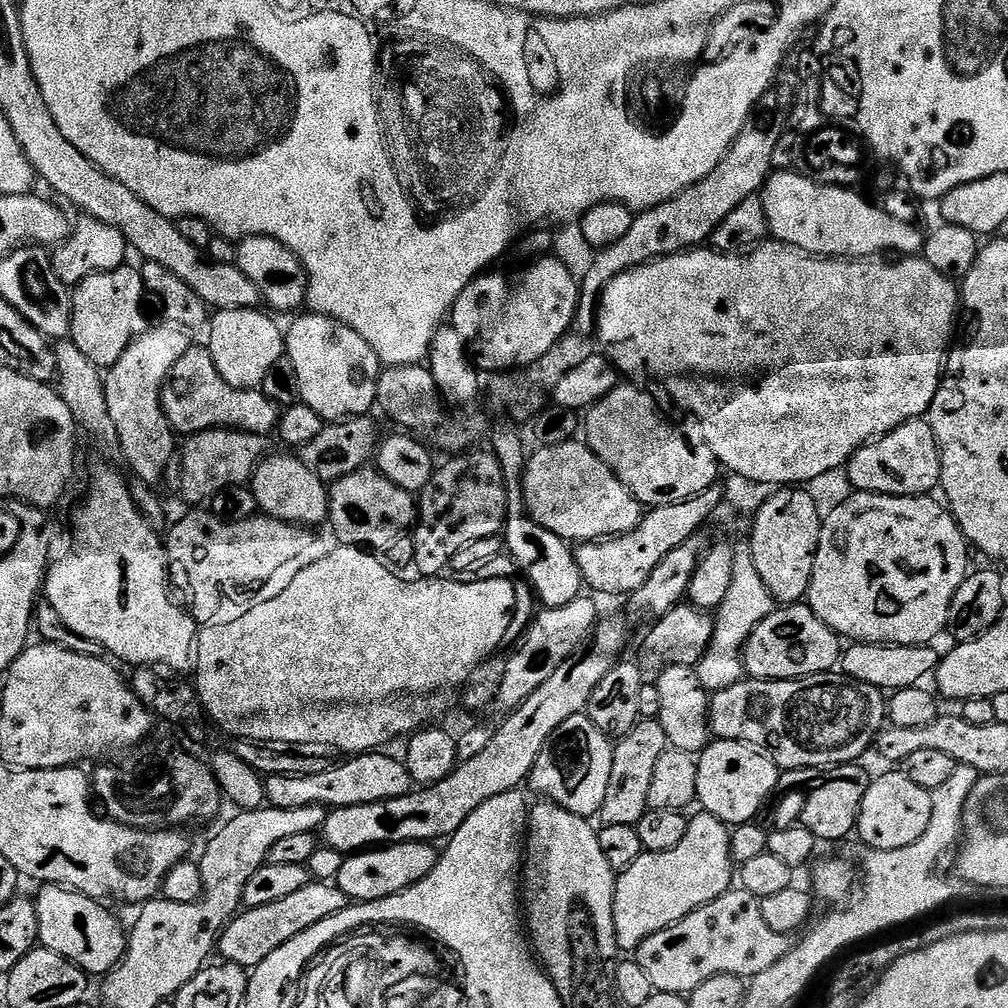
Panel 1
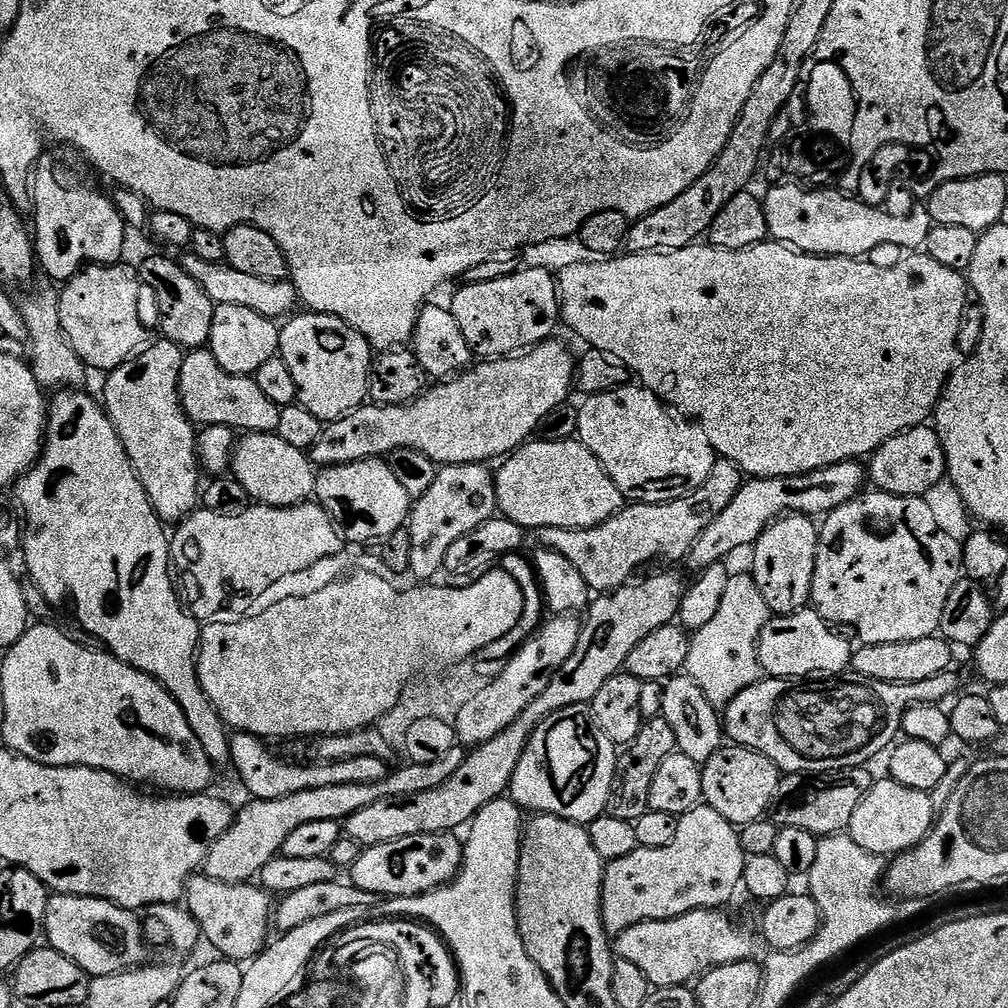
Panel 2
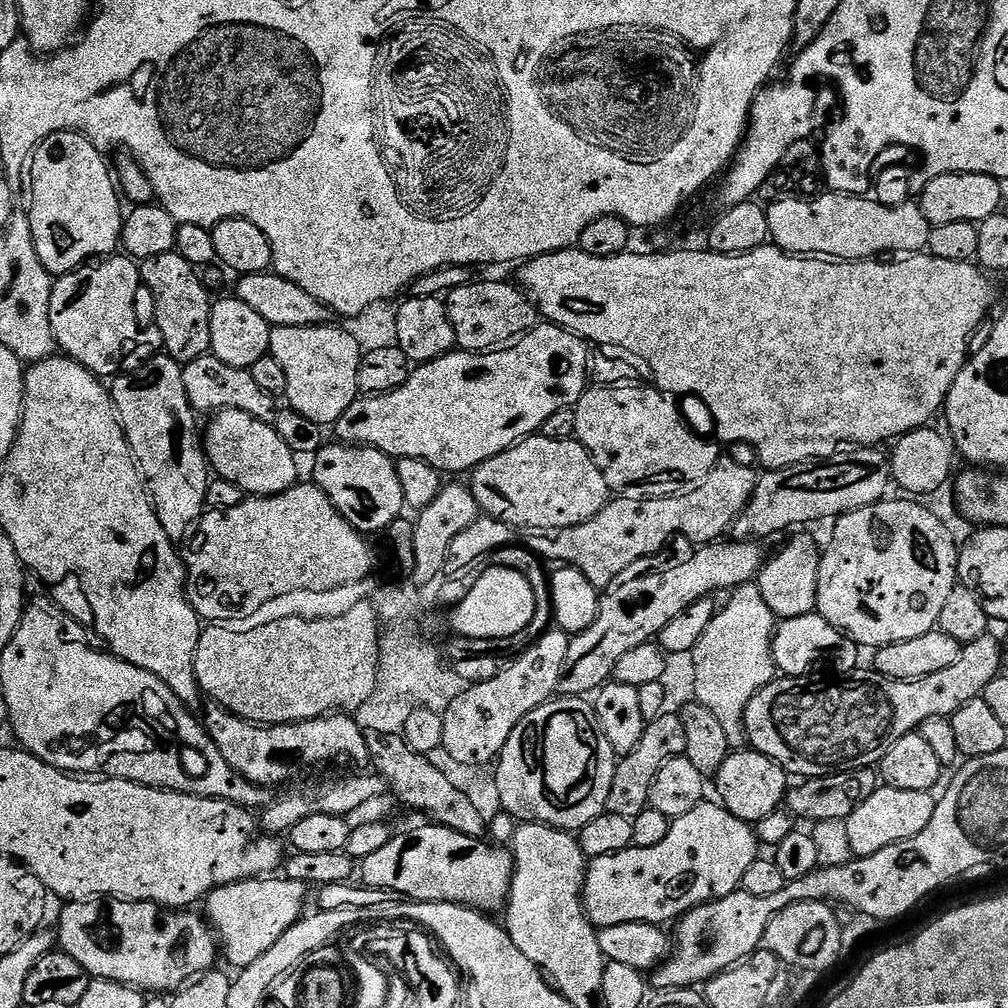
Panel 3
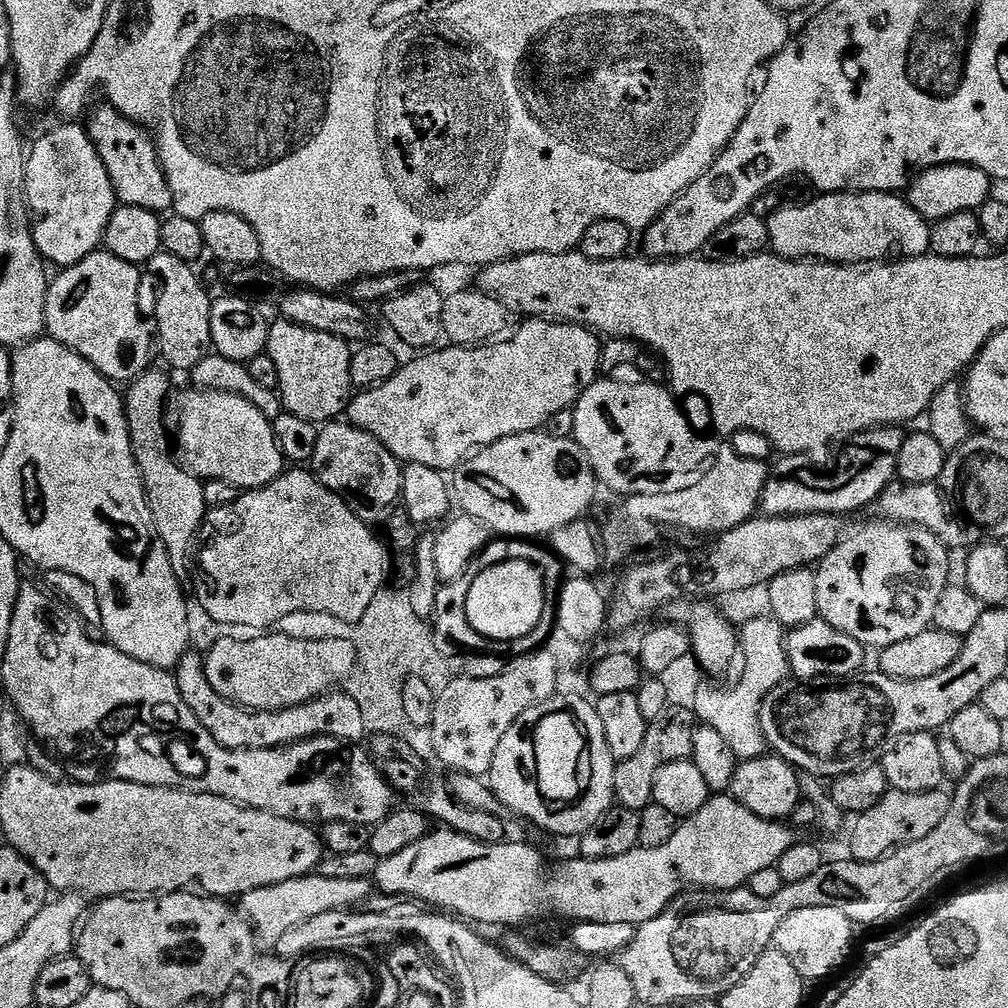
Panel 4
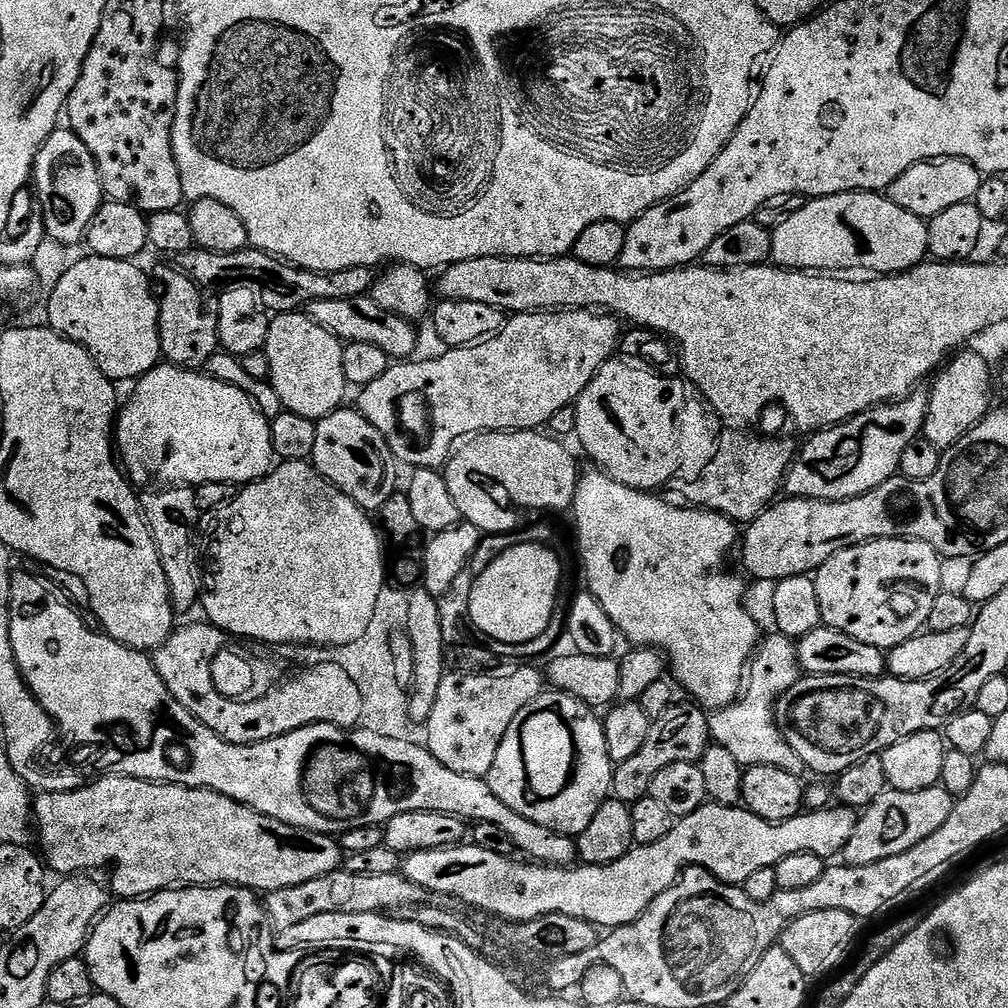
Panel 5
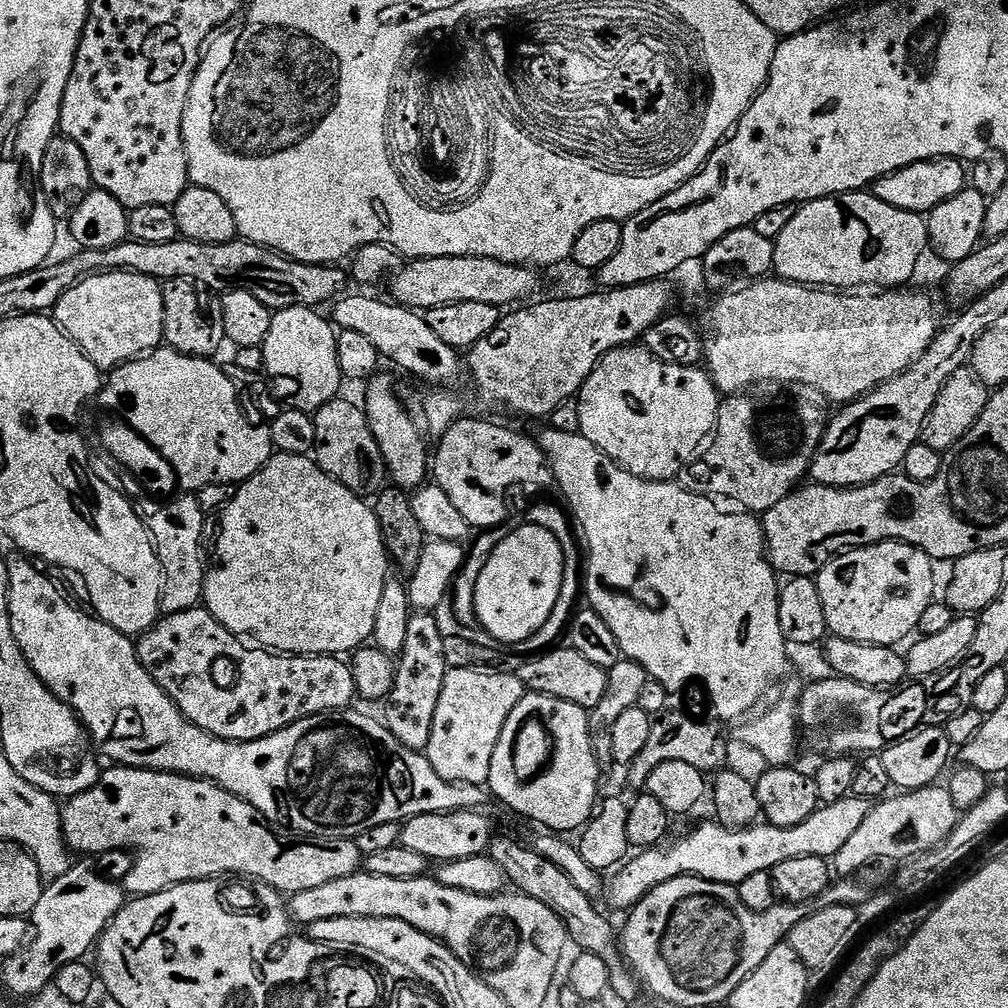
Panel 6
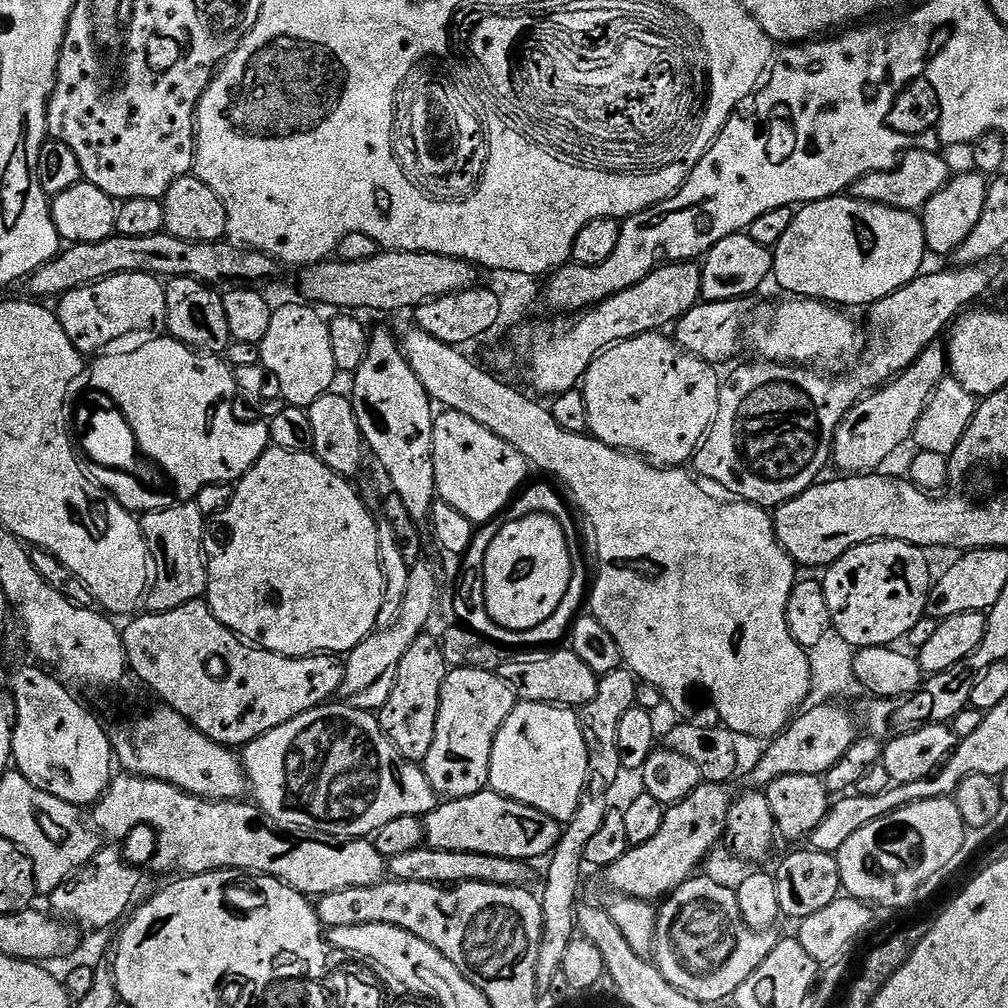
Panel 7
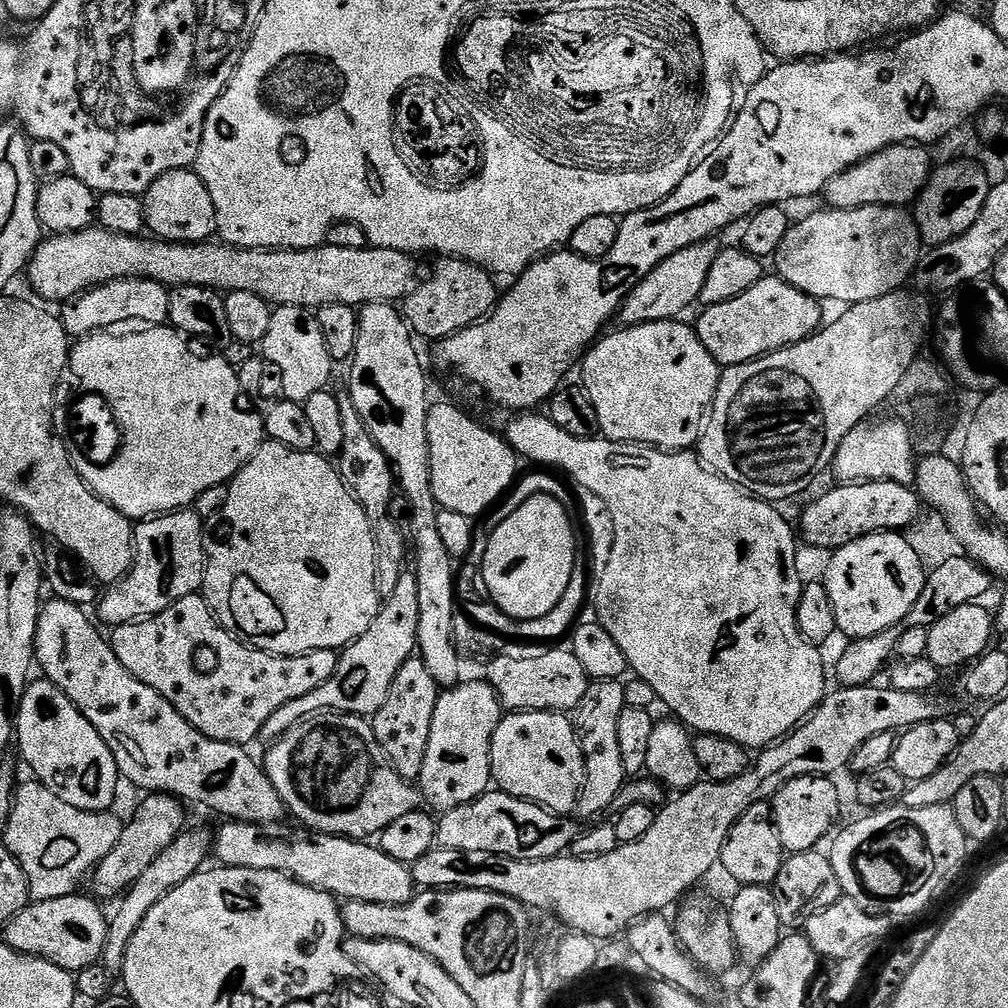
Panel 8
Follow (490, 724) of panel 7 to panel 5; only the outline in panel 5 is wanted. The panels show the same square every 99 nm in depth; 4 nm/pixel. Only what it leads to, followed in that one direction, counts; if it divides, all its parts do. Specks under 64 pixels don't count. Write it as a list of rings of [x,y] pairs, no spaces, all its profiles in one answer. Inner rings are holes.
[[[516,668],[509,676],[475,676],[472,672],[449,671],[442,678],[442,686],[438,686],[438,698],[434,698],[434,710],[430,710],[426,725],[428,751],[442,762],[442,766],[450,766],[450,770],[458,774],[487,777],[494,766],[494,758],[498,758],[498,746],[502,746],[502,738],[506,738],[506,730],[510,730],[510,722],[518,718],[522,706],[534,702],[545,688],[545,673],[536,668]]]

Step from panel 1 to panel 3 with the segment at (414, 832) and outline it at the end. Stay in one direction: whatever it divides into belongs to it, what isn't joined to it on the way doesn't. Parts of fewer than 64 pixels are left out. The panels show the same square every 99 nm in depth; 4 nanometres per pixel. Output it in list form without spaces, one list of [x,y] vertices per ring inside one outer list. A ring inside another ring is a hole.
[[[713,542],[697,547],[689,560],[665,572],[652,572],[649,576],[632,574],[611,584],[601,595],[600,609],[591,626],[569,639],[557,693],[581,698],[595,693],[613,679],[616,663],[622,654],[630,654],[634,646],[642,646],[659,637],[660,631],[690,606],[694,606],[694,602],[711,597],[716,594],[712,592],[720,592],[723,588],[733,590],[753,583],[759,577],[766,559],[765,553],[760,553],[759,543],[724,543]]]

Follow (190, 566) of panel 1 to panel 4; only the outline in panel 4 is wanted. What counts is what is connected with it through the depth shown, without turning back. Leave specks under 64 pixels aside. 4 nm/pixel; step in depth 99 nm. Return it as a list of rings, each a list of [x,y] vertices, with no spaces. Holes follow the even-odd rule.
[[[300,466],[286,470],[278,478],[274,478],[274,482],[266,486],[241,491],[240,497],[230,506],[213,508],[207,513],[207,527],[210,526],[220,533],[200,552],[200,573],[196,576],[196,596],[200,599],[200,604],[210,619],[217,620],[220,624],[233,624],[236,628],[256,628],[252,630],[271,629],[268,628],[271,624],[276,624],[279,620],[294,615],[295,612],[325,612],[326,615],[333,616],[336,620],[359,622],[362,614],[366,614],[366,606],[370,606],[370,602],[374,602],[374,598],[380,593],[380,589],[385,587],[384,571],[388,568],[388,560],[390,561],[385,541],[381,537],[379,540],[372,533],[375,531],[365,520],[358,518],[358,514],[354,514],[350,506],[346,506],[344,499],[328,489],[311,471],[303,472],[304,470]]]

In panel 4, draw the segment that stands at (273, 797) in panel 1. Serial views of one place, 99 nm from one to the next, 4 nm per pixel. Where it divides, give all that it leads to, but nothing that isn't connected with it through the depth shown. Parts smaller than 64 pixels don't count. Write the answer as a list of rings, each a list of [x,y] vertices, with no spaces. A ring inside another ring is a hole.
[[[195,650],[185,652],[184,657],[176,663],[174,675],[182,702],[190,706],[194,718],[198,718],[198,722],[210,730],[214,739],[227,748],[283,748],[286,744],[296,744],[299,740],[309,740],[315,736],[333,736],[335,740],[360,742],[366,736],[362,710],[356,699],[344,690],[325,692],[310,702],[277,712],[253,712],[222,698],[222,694],[210,686],[210,678],[206,678],[204,669],[204,656]]]

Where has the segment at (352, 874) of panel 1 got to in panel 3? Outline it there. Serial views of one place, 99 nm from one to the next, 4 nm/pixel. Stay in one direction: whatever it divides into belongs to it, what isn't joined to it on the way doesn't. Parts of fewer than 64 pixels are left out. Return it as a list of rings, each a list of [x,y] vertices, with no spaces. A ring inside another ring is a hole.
[[[424,822],[421,828],[413,832],[393,835],[392,840],[383,846],[382,850],[370,854],[359,865],[358,872],[364,875],[363,883],[370,888],[384,888],[388,892],[402,894],[409,901],[426,904],[467,904],[485,914],[496,914],[508,903],[508,892],[512,888],[512,874],[514,871],[514,857],[511,851],[493,846],[483,839],[467,837],[454,829],[441,824]]]

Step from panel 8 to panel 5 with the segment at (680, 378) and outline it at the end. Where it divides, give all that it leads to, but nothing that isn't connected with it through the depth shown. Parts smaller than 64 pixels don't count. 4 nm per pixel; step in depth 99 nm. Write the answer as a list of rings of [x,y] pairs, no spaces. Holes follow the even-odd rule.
[[[613,358],[600,367],[590,386],[586,386],[586,390],[576,399],[574,407],[574,436],[580,439],[585,454],[596,463],[593,465],[610,478],[622,482],[622,486],[630,486],[640,492],[660,490],[663,484],[670,483],[675,476],[688,478],[699,473],[716,453],[717,421],[710,415],[705,401],[676,376],[665,376],[659,371]]]

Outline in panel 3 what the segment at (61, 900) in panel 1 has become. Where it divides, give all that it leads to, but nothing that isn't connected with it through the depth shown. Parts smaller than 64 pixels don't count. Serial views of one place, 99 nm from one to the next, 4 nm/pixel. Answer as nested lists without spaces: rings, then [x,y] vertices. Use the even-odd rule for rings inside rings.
[[[93,898],[91,900],[81,900],[79,902],[68,902],[63,905],[60,912],[60,936],[58,932],[58,944],[67,956],[74,958],[78,966],[82,966],[89,974],[89,977],[101,980],[113,980],[115,984],[127,984],[130,988],[135,988],[145,994],[172,994],[185,987],[193,978],[199,978],[213,967],[212,964],[218,960],[218,941],[205,917],[200,916],[196,910],[164,910],[159,904],[147,904],[141,900],[118,900],[115,898]]]

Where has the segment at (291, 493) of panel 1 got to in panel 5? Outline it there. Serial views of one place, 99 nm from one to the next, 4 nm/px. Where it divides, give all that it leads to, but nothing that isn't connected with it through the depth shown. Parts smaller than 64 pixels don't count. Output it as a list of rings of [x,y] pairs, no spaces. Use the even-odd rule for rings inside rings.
[[[161,362],[152,368],[146,375],[135,381],[132,397],[128,400],[128,405],[121,407],[118,412],[118,419],[114,425],[114,444],[118,449],[119,459],[123,467],[127,469],[133,477],[144,480],[147,476],[153,476],[156,480],[161,480],[164,486],[199,486],[210,482],[222,482],[223,484],[235,484],[243,486],[252,484],[255,480],[260,480],[267,472],[271,472],[274,467],[274,453],[272,451],[272,439],[270,430],[272,425],[269,417],[261,412],[256,401],[251,400],[238,386],[230,386],[226,382],[218,382],[213,376],[205,374],[200,370],[189,370],[187,368],[177,368],[175,364]]]

